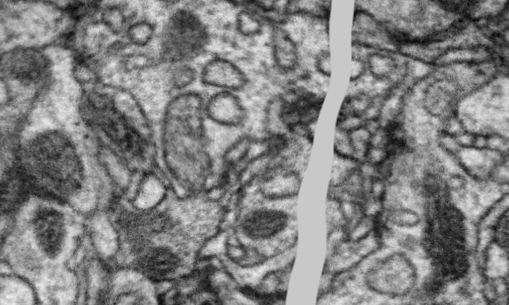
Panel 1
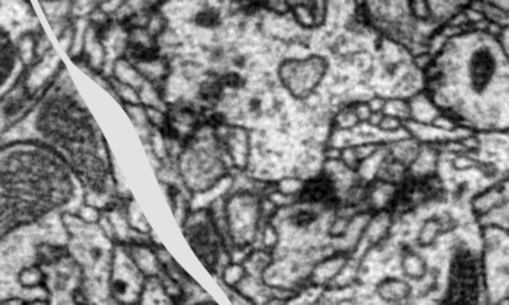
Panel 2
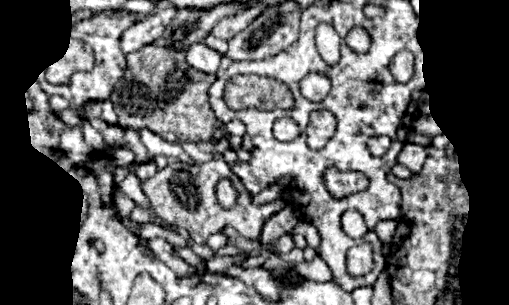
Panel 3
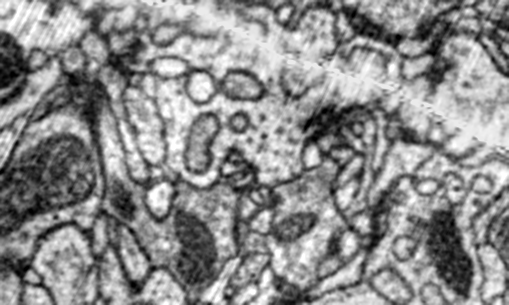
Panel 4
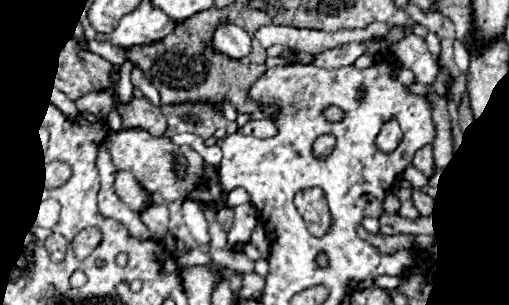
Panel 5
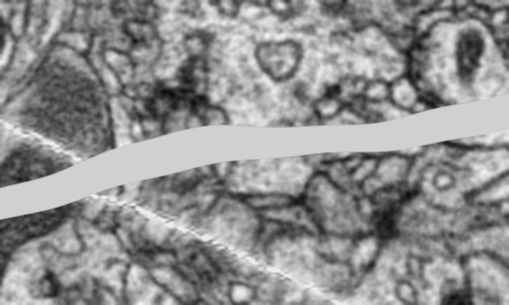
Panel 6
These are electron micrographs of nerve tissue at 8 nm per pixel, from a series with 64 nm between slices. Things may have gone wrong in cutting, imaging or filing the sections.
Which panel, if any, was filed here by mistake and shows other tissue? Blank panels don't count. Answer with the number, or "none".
none

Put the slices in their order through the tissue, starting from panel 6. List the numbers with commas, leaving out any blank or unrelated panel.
6, 2, 5, 4, 3, 1

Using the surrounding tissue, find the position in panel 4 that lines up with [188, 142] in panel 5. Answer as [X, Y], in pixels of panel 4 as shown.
[269, 224]

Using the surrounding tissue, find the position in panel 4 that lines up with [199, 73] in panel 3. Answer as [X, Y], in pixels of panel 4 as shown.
[175, 199]

